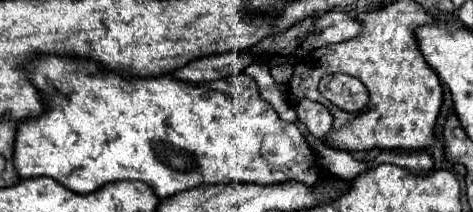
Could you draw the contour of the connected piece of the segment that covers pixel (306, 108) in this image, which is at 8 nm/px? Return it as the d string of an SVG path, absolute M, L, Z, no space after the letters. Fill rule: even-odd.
M303 100L297 106L297 116L315 138L325 138L333 124L333 116L329 114L329 110L313 100Z

